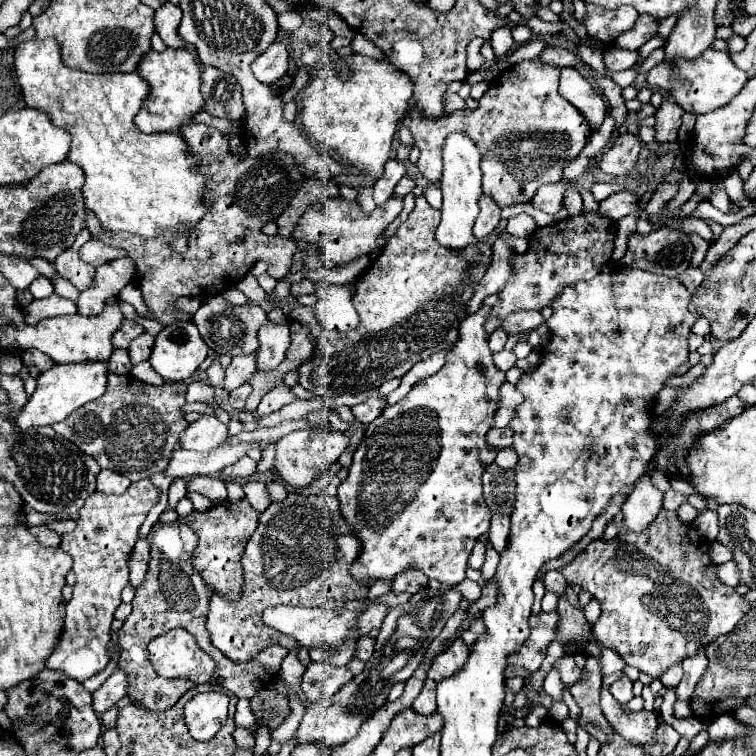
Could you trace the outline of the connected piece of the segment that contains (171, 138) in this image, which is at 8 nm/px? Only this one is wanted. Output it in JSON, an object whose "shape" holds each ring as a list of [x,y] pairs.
{"shape":[[[29,39],[15,47],[15,71],[29,107],[39,107],[49,113],[57,127],[69,129],[73,141],[67,159],[79,163],[85,171],[83,197],[87,209],[95,213],[105,231],[127,231],[143,239],[155,239],[165,229],[173,231],[171,249],[183,253],[187,249],[187,235],[207,213],[207,179],[197,169],[199,161],[189,153],[187,141],[175,133],[141,133],[133,119],[149,95],[147,81],[137,73],[103,73],[91,75],[75,71],[63,63],[57,39]]]}

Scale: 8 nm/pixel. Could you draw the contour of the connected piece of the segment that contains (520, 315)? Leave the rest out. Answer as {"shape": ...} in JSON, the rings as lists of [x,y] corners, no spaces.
{"shape":[[[515,311],[511,313],[505,321],[503,321],[503,329],[511,335],[511,333],[519,333],[519,335],[525,335],[527,331],[539,327],[543,323],[543,315],[541,311]]]}

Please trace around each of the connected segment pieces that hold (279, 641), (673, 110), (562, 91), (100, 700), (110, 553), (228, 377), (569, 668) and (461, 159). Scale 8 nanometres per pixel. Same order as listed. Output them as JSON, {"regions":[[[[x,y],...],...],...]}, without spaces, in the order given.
{"regions":[[[[289,493],[287,499],[279,503],[271,503],[259,519],[259,527],[251,535],[245,545],[241,565],[243,565],[243,591],[237,601],[231,601],[219,593],[211,595],[209,615],[207,615],[207,631],[211,633],[211,643],[227,655],[231,661],[243,663],[255,657],[261,649],[269,645],[281,645],[289,651],[297,649],[299,643],[289,635],[281,635],[273,627],[267,627],[261,619],[261,613],[267,607],[275,605],[303,605],[303,607],[345,607],[349,601],[363,601],[367,599],[369,585],[357,581],[349,569],[357,561],[361,553],[361,539],[357,537],[355,529],[347,523],[341,515],[339,499],[325,497],[325,495],[303,495],[303,493]]],[[[665,93],[661,107],[655,113],[655,131],[657,131],[657,141],[675,141],[677,139],[677,131],[681,127],[681,119],[683,119],[685,111],[683,107],[679,107],[679,103],[675,103],[671,99],[671,93]]],[[[563,67],[559,81],[559,95],[565,97],[571,105],[575,105],[581,115],[587,119],[591,131],[597,131],[605,117],[609,115],[607,97],[593,89],[593,83],[579,75],[579,71]]],[[[117,667],[111,673],[111,677],[93,693],[93,709],[97,713],[103,713],[125,695],[127,695],[127,673],[121,671],[121,667]]],[[[149,479],[131,483],[123,495],[107,495],[95,491],[87,497],[85,505],[79,511],[75,531],[63,535],[61,539],[61,547],[73,557],[73,573],[77,575],[77,583],[71,601],[65,603],[63,631],[55,645],[55,651],[45,663],[47,669],[59,669],[67,677],[83,683],[107,667],[107,645],[111,641],[113,613],[121,603],[123,587],[129,583],[127,561],[137,541],[137,529],[155,503],[157,489]]],[[[257,353],[233,357],[231,365],[225,369],[225,391],[233,391],[255,373],[255,359],[257,359]]],[[[563,655],[563,657],[559,657],[559,659],[553,663],[553,667],[559,671],[561,681],[563,681],[565,685],[575,683],[575,681],[581,677],[581,669],[575,665],[573,655]]],[[[451,133],[445,139],[443,147],[443,177],[441,177],[441,189],[443,189],[443,207],[441,207],[441,223],[437,227],[437,241],[445,247],[457,247],[463,249],[471,243],[477,243],[473,235],[473,223],[479,213],[479,197],[481,197],[481,151],[475,147],[475,143],[465,133]]]]}

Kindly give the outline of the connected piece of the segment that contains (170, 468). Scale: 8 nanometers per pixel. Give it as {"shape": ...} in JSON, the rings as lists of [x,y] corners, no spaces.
{"shape":[[[239,443],[233,447],[219,447],[207,453],[199,453],[199,451],[183,451],[183,449],[175,449],[173,457],[169,459],[167,467],[165,467],[165,475],[169,475],[173,481],[179,477],[197,477],[197,475],[215,475],[219,473],[223,467],[235,463],[239,457],[245,455],[247,449],[257,447],[257,449],[265,449],[267,443]]]}

